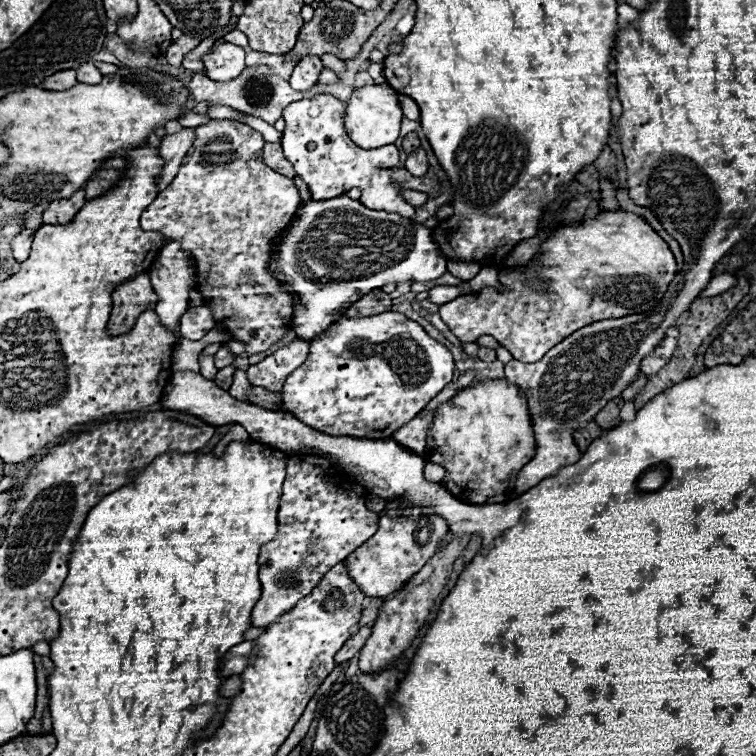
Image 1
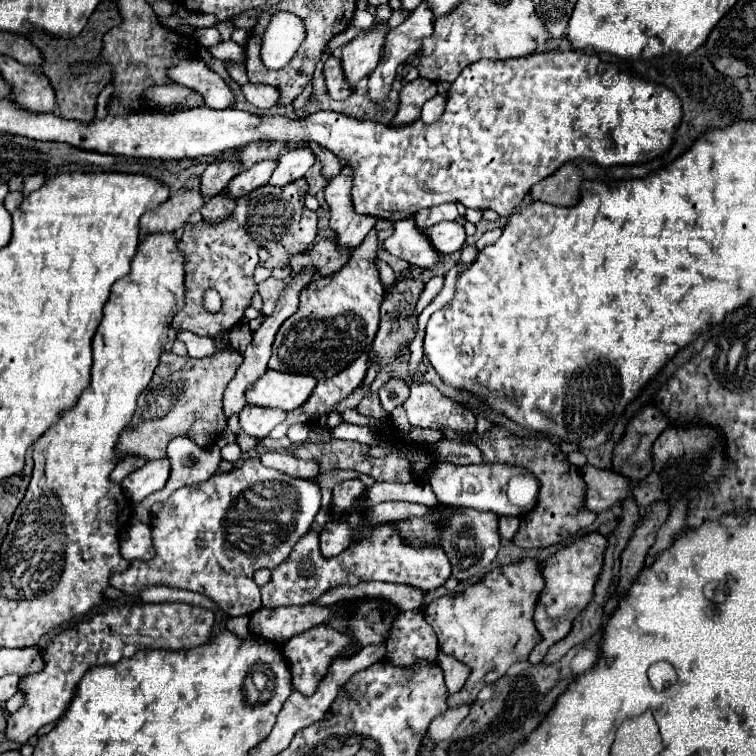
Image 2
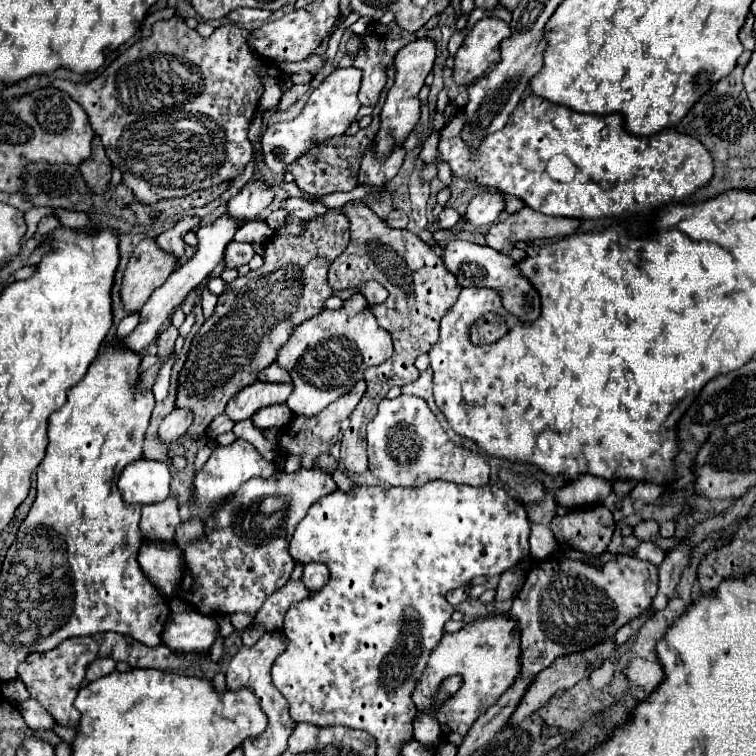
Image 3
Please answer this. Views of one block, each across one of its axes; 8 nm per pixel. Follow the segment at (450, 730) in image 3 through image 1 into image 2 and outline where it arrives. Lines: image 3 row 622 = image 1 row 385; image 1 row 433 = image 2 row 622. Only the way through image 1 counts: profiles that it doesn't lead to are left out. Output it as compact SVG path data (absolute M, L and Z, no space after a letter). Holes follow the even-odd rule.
M522 560L488 572L478 584L468 586L462 594L442 596L426 606L424 616L438 636L440 650L470 668L468 682L460 692L448 698L448 708L472 706L484 686L484 676L490 670L510 668L518 660L528 660L528 652L538 642L532 614L542 588L544 578L538 564L534 560Z

